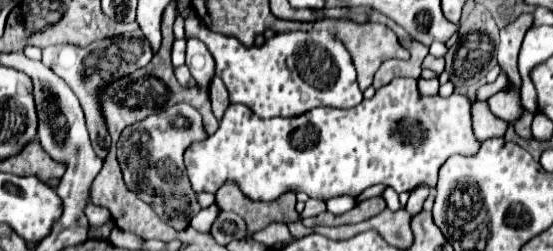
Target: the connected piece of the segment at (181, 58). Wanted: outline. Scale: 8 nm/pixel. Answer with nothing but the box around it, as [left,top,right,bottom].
[171,40,185,66]

